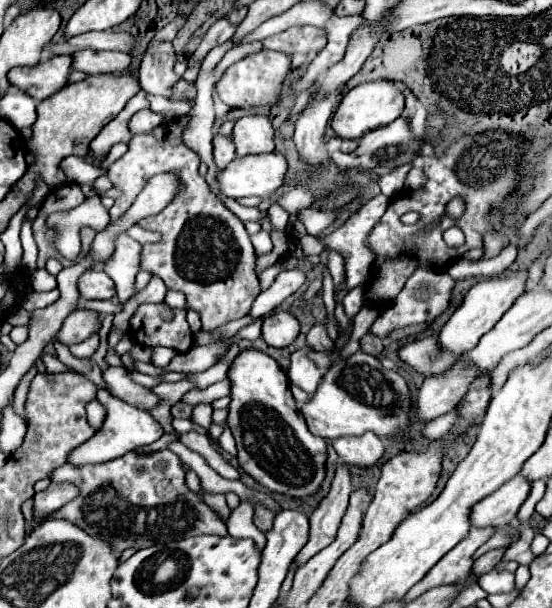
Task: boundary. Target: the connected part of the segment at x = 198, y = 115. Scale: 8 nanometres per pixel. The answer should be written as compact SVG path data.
M225 41L217 47L213 47L199 71L197 77L197 97L195 97L195 107L189 111L191 113L191 123L189 129L183 133L183 141L191 147L195 147L197 155L201 157L201 161L205 161L209 165L209 173L207 173L207 181L213 181L213 173L217 171L213 155L211 155L211 139L213 139L213 121L215 121L215 113L213 113L213 85L217 81L217 77L211 73L213 67L219 63L219 59L233 47L233 41Z

